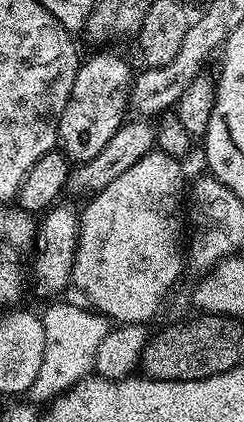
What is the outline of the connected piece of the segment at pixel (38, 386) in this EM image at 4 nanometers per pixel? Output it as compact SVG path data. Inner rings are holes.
M58 302L48 307L41 315L44 328L44 357L43 363L40 364L40 374L26 393L31 403L49 403L79 380L93 373L98 347L110 326L103 316L95 311L86 310L76 304Z

